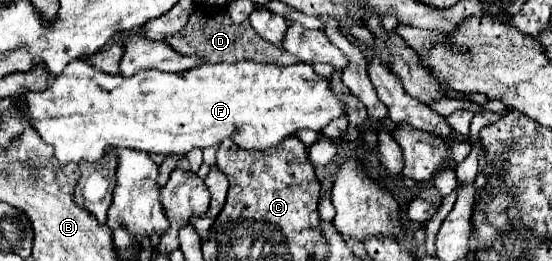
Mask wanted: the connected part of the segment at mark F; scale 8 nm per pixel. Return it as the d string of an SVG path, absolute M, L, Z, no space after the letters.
M73 60L71 64L67 64L67 68L63 70L61 76L55 76L51 86L47 86L41 92L29 92L25 96L25 106L29 108L27 112L23 112L23 120L27 124L31 124L35 128L35 132L53 146L53 154L59 160L59 164L69 164L69 162L79 162L79 160L87 160L87 162L97 162L103 154L105 148L113 148L113 146L121 146L121 148L131 148L131 150L141 150L141 152L151 152L151 154L183 154L189 152L191 148L199 146L199 148L207 148L213 144L221 144L225 138L231 138L237 146L245 148L245 150L263 150L263 148L271 148L275 144L279 144L281 140L285 140L287 136L299 132L299 130L315 130L321 132L331 120L345 116L349 112L349 106L345 102L345 94L343 92L335 92L331 86L331 80L319 76L311 64L293 64L293 66L277 66L277 64L257 64L253 60L241 60L241 62L219 62L219 64L201 64L197 68L185 70L185 72L177 72L177 74L169 74L169 72L159 72L159 70L139 70L135 76L125 78L119 74L107 74L97 70L93 64L89 64L87 60Z

